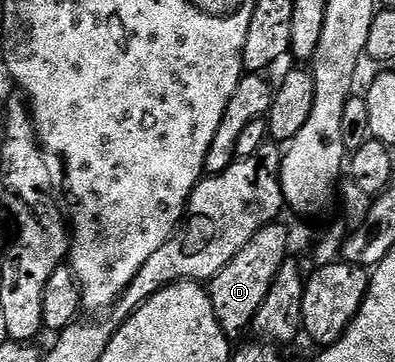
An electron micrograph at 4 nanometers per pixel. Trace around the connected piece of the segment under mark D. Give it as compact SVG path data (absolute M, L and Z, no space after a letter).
M281 224L264 226L211 280L207 292L214 316L228 339L236 340L249 333L258 308L262 308L262 300L266 300L266 292L270 292L270 284L274 284L274 276L278 276L278 268L282 268L289 257L287 228Z

